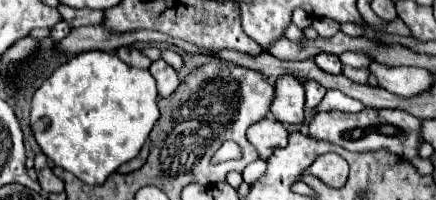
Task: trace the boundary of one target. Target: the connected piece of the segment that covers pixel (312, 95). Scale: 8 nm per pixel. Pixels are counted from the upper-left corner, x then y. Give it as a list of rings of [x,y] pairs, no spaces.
[[[312,80],[306,82],[304,88],[306,88],[306,108],[308,110],[316,110],[316,106],[320,104],[320,100],[326,94],[326,88],[318,86],[318,82],[312,82]]]

